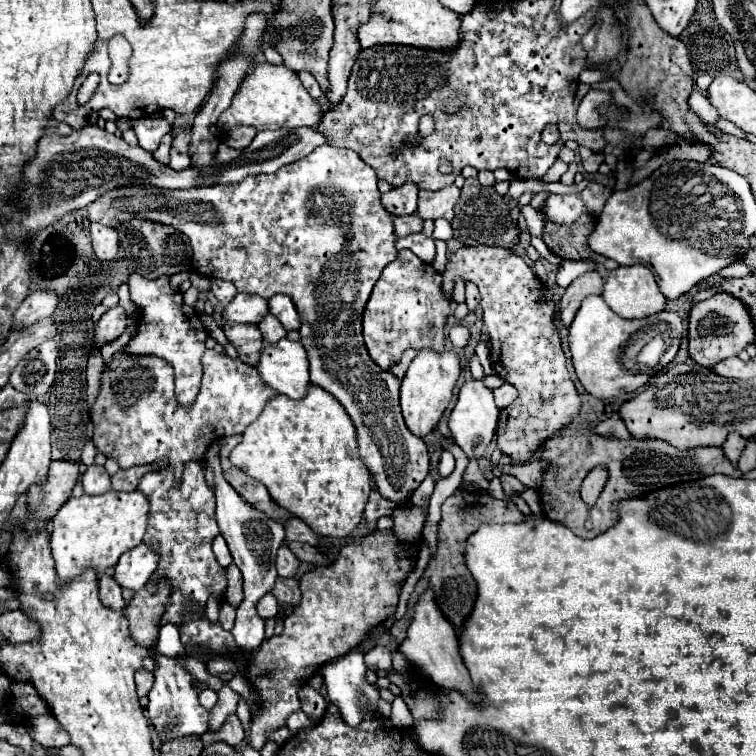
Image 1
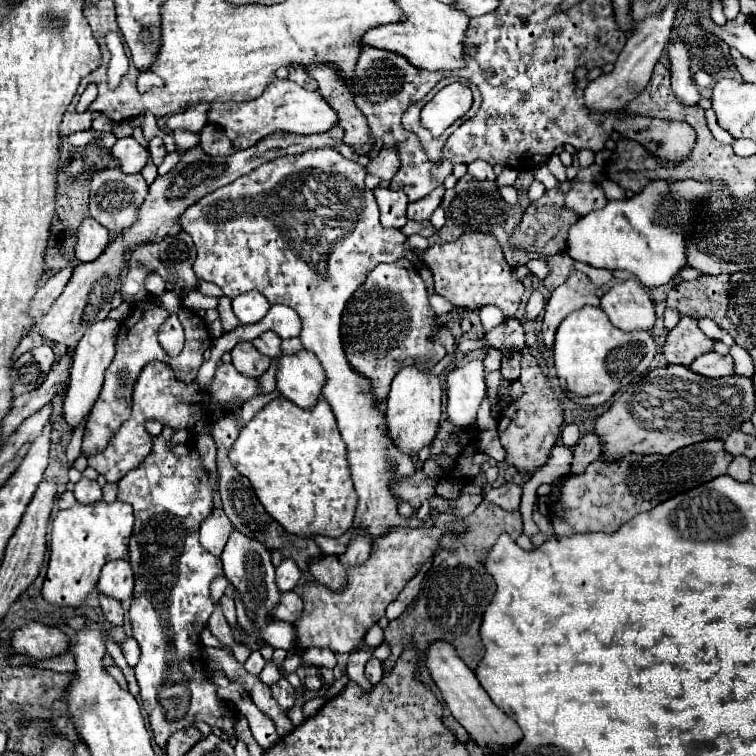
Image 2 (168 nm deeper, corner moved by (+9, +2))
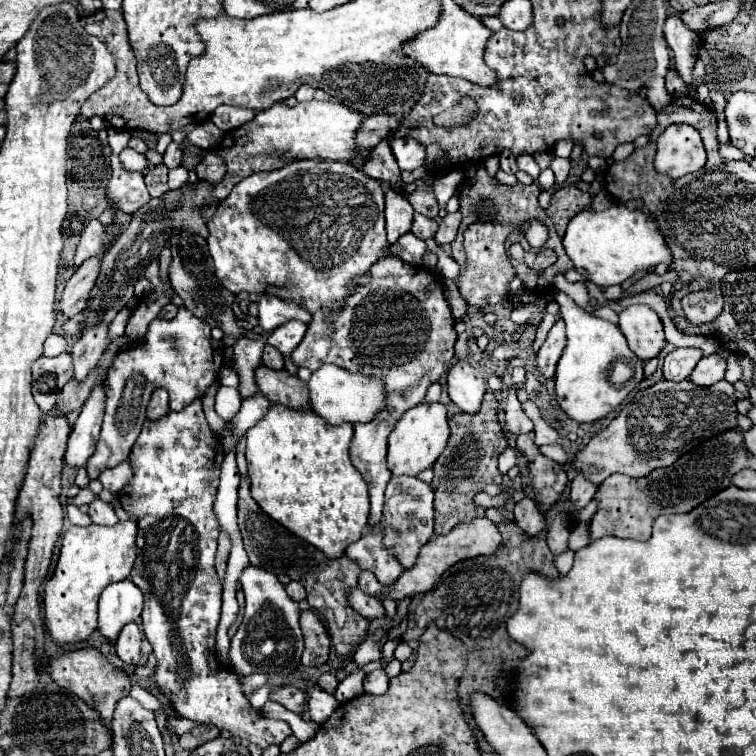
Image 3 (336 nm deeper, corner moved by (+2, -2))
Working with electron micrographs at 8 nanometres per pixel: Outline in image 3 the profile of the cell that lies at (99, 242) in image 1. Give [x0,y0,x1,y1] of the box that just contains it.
[74,219,106,265]

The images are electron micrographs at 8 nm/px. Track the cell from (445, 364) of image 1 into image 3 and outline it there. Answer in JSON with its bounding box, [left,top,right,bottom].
[388,403,450,475]

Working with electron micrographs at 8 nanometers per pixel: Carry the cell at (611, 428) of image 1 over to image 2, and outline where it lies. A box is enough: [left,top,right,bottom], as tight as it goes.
[571,433,601,473]

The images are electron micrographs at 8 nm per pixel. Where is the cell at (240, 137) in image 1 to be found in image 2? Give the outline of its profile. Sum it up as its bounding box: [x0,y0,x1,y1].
[199,125,233,157]

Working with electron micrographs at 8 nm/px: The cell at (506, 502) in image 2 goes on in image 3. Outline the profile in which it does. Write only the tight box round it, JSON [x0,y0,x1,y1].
[514,497,544,535]

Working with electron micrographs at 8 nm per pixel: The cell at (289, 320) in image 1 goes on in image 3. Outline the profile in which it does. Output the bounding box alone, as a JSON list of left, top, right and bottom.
[266,319,308,355]

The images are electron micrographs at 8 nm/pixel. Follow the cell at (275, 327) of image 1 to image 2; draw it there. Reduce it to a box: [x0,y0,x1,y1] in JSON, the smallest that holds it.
[253,331,281,357]

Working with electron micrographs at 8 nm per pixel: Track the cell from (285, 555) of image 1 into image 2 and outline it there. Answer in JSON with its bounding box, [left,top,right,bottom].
[277,559,301,591]

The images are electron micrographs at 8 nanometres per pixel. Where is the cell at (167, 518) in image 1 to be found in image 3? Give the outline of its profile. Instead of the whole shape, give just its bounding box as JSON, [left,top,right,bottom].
[118,399,292,747]

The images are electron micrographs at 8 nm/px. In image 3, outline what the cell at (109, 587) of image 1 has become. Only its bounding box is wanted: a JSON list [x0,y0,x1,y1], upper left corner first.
[116,623,142,665]

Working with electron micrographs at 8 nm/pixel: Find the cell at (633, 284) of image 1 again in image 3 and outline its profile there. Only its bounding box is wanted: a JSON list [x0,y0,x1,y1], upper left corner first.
[618,303,666,361]

